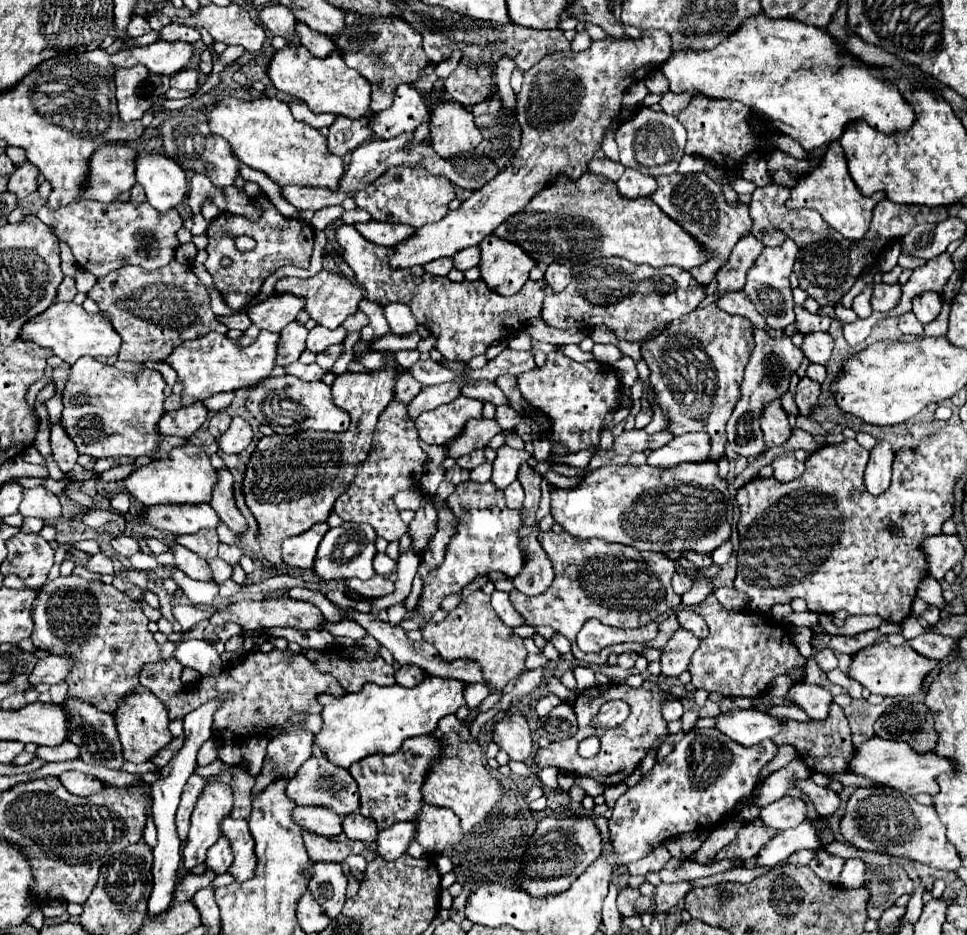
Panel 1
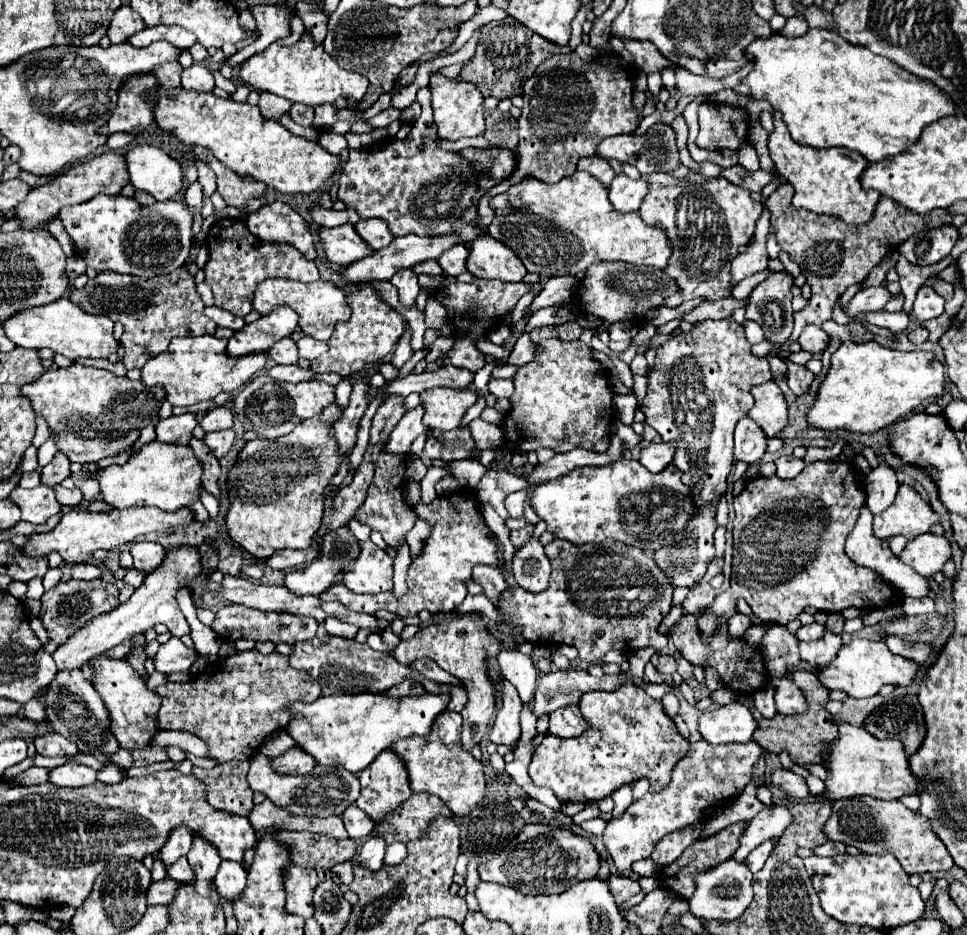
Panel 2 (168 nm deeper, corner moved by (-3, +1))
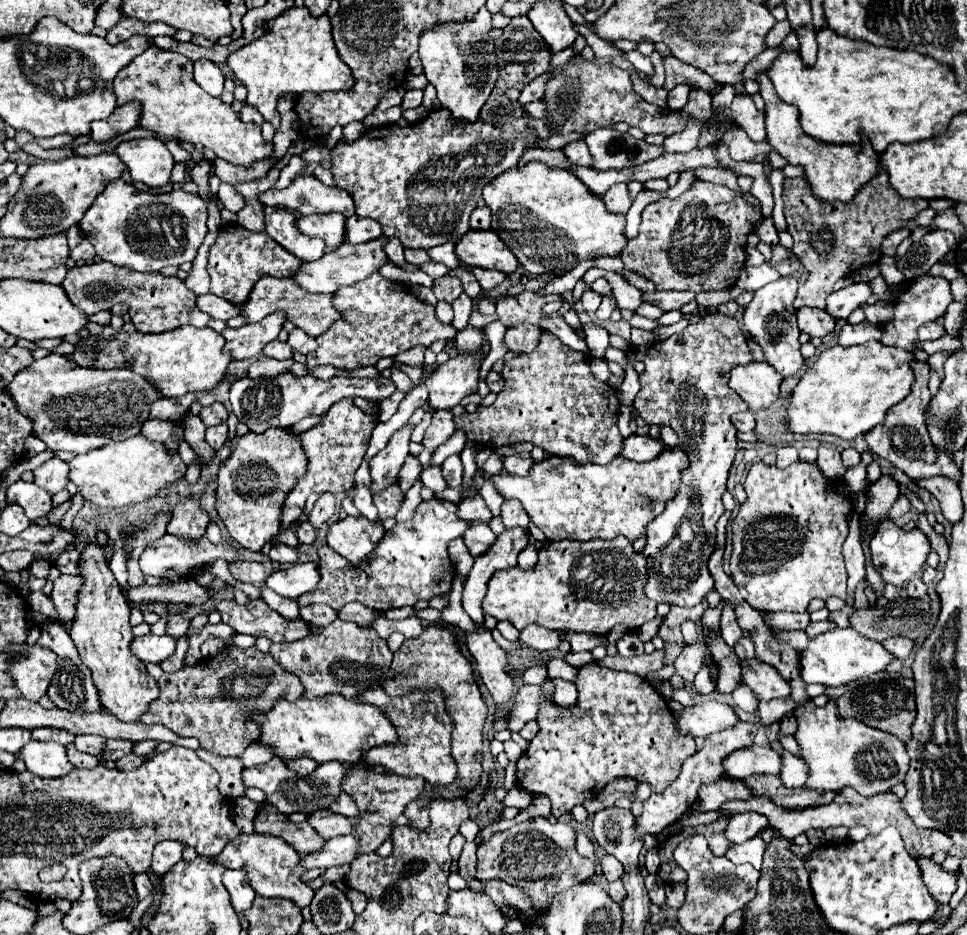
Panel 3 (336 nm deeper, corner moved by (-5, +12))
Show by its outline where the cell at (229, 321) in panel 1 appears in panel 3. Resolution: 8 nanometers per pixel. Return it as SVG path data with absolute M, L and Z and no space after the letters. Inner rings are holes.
M205 294L197 298L197 308L207 312L211 318L219 318L219 320L229 320L241 314L241 308L233 302L227 302L215 294Z

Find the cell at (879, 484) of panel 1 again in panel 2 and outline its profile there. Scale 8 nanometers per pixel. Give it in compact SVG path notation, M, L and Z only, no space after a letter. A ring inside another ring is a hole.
M881 463L865 479L865 491L867 491L865 503L867 503L867 507L873 513L885 511L895 501L897 489L899 489L899 483L897 483L895 471L889 469L885 463Z

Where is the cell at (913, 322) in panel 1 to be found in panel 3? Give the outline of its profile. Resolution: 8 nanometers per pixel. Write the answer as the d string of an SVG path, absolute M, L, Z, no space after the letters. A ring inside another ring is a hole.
M929 322L929 324L923 324L917 334L919 334L919 340L935 340L945 334L945 328L939 322Z

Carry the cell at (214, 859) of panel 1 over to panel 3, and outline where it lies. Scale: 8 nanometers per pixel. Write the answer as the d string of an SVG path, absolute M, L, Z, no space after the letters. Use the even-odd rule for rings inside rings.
M225 870L223 874L223 884L231 896L231 904L235 908L235 912L245 912L247 908L251 908L255 892L253 888L249 888L249 880L245 876L245 872L241 870Z

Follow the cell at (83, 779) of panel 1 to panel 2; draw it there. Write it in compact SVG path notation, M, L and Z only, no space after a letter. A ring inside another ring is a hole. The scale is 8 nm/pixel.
M65 763L49 771L49 781L57 787L83 787L95 781L95 771L79 763Z

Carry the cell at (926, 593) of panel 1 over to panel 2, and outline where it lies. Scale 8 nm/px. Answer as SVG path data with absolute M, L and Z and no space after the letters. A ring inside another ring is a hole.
M867 505L861 507L861 513L859 513L859 521L855 525L855 529L851 531L851 535L847 537L847 543L845 543L845 553L851 561L855 561L857 565L861 567L867 567L875 573L879 573L889 585L893 585L895 589L899 589L905 597L927 597L929 595L929 583L927 579L923 579L921 575L915 575L915 571L907 569L903 563L899 563L899 559L891 553L891 549L887 547L887 541L883 539L877 539L873 535L873 513L867 509Z

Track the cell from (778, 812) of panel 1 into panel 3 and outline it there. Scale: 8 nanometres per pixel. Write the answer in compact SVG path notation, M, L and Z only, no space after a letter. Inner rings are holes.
M743 812L729 818L725 836L733 844L741 844L741 842L747 842L749 838L755 838L767 826L769 826L769 820L765 820L765 816L761 816L759 812Z

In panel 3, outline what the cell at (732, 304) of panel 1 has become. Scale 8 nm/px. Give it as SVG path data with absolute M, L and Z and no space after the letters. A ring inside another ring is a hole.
M653 292L643 294L643 300L657 304L663 310L681 310L685 304L695 300L693 292Z

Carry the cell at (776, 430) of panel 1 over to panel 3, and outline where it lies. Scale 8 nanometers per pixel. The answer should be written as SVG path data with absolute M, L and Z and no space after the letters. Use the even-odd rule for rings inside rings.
M765 362L735 366L729 386L749 404L751 410L765 410L779 398L783 376Z

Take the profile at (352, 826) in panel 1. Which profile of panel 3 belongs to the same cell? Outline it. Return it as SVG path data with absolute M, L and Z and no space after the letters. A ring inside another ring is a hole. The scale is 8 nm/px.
M341 792L339 796L337 796L337 800L329 806L333 812L339 812L339 814L343 814L343 816L347 816L347 818L353 818L353 820L359 820L359 812L357 812L357 804L353 804L353 798L349 796L349 794L345 794L345 792Z

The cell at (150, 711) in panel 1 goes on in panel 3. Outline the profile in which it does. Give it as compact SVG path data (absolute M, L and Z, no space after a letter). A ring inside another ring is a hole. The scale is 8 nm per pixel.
M87 546L81 552L81 576L85 578L85 584L79 590L77 614L69 636L75 642L83 664L93 672L93 682L99 690L103 708L123 722L139 722L149 710L149 702L159 696L159 684L147 674L145 664L129 650L129 644L135 638L129 624L131 608L99 546Z

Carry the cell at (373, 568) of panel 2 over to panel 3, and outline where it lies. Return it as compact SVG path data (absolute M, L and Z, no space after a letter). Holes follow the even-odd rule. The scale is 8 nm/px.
M343 518L337 524L333 524L327 532L327 544L345 556L353 568L359 568L373 548L381 542L385 536L385 530L381 522L369 522L367 518Z

